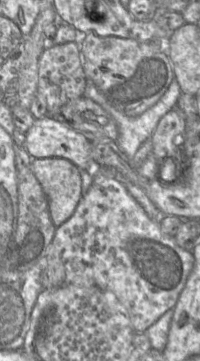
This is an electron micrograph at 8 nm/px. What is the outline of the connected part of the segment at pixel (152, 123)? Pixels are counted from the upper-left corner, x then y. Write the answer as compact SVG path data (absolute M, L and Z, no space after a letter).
M86 79L83 96L100 105L113 117L118 129L116 143L130 160L141 144L150 139L161 117L176 107L181 94L179 83L173 79L162 97L152 107L136 117L128 117L115 109L89 79Z

